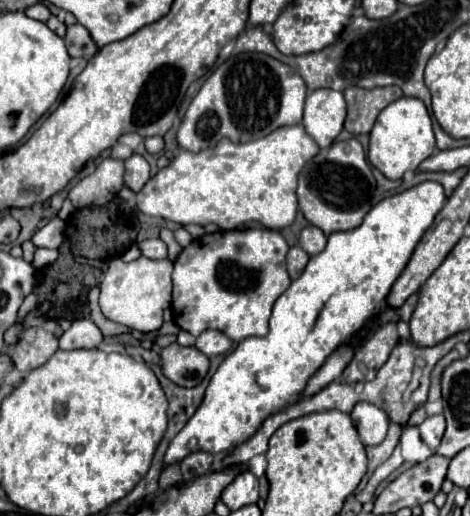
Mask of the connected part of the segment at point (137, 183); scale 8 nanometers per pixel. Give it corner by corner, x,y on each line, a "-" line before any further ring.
132,155
124,161
126,165
126,173
124,173
124,185
128,189
132,189
134,193
138,193
146,181
150,179
150,165
142,155

